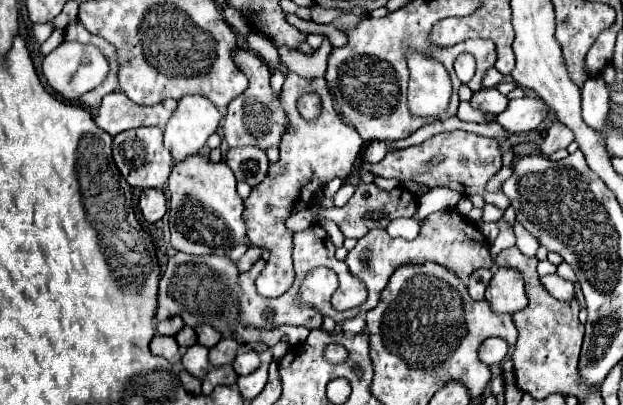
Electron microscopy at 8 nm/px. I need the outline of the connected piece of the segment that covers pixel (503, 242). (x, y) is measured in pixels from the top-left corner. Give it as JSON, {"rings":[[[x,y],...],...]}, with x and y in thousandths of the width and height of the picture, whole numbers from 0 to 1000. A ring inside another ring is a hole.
{"rings":[[[806,538],[798,546],[798,553],[801,556],[803,575],[787,602],[791,652],[798,627],[801,627],[809,612],[827,605],[827,580],[823,565]]]}

